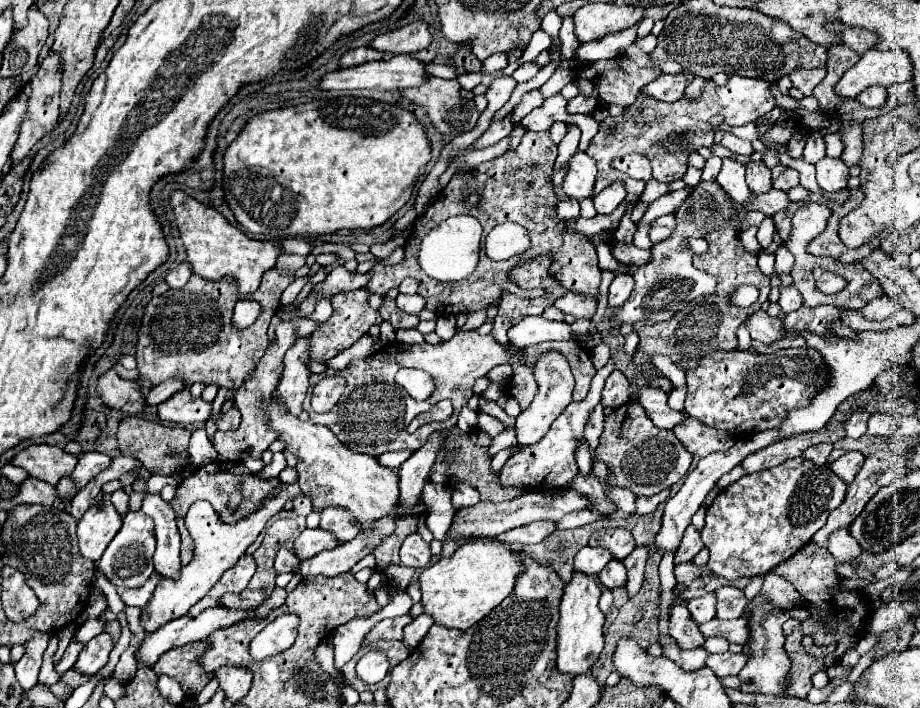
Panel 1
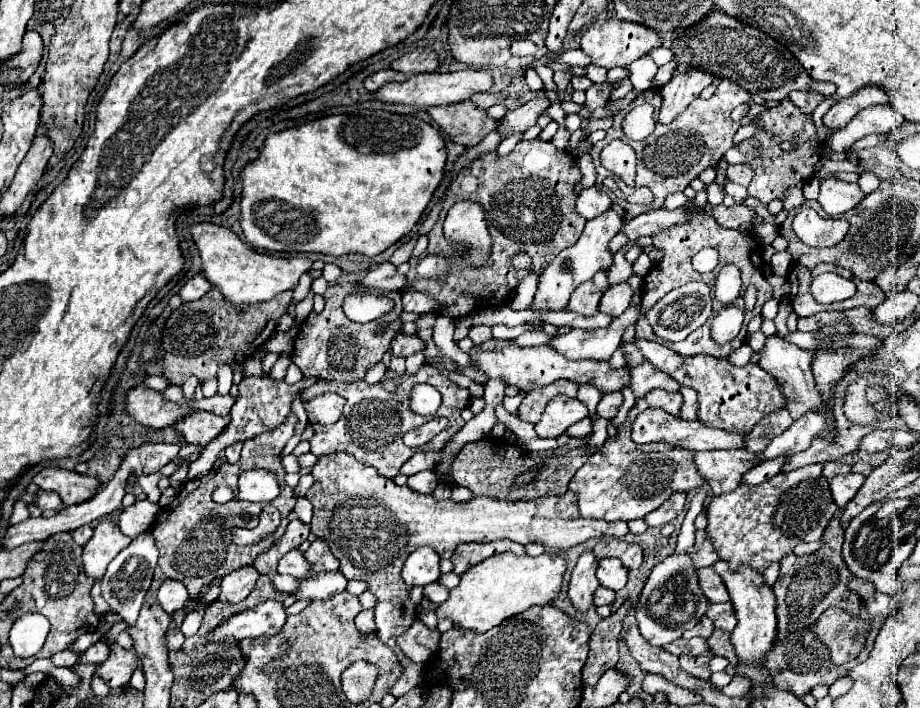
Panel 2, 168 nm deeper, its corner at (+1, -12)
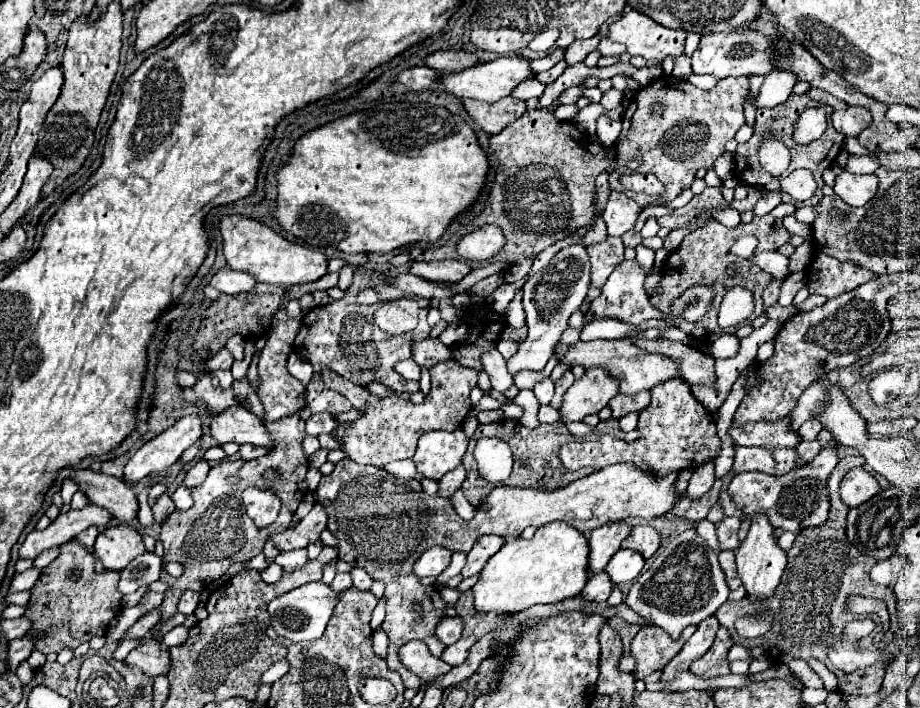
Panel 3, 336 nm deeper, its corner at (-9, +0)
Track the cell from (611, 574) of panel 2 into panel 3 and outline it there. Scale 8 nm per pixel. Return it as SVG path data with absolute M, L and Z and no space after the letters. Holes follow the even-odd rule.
M618 550L610 558L604 572L610 576L610 580L614 584L630 584L640 574L642 568L644 568L644 558L638 552L634 552L634 550Z

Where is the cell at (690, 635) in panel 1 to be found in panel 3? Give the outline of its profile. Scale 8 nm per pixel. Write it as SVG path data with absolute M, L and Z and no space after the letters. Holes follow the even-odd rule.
M720 626L716 640L712 644L712 648L706 652L706 656L698 658L696 662L692 662L690 670L692 674L700 676L700 678L718 678L718 676L728 676L730 668L728 668L728 650L732 648L732 638L728 636L728 630L724 626Z

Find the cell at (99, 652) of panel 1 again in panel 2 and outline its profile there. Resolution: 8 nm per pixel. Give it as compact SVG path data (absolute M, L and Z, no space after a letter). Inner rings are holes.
M112 644L108 660L104 660L98 666L96 676L104 678L104 682L110 688L120 688L120 686L126 686L130 682L130 676L134 672L134 668L138 668L138 662L140 660L134 652L122 650L118 644Z

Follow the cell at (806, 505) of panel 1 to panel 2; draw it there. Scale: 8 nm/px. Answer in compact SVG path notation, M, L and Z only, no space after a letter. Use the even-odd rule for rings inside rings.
M810 464L792 472L780 472L774 478L766 480L758 486L738 486L734 492L718 496L708 506L708 538L714 544L720 560L728 562L730 570L738 570L740 566L750 566L756 572L764 572L772 562L788 556L796 544L820 540L828 522L834 518L838 504L834 504L828 480L822 476L822 464Z

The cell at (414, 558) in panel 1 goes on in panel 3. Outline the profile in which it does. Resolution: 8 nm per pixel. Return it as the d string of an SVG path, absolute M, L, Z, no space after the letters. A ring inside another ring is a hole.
M434 546L428 552L424 552L416 564L414 564L414 574L418 578L424 576L440 576L448 566L450 566L450 556L452 552L442 548L442 546Z

